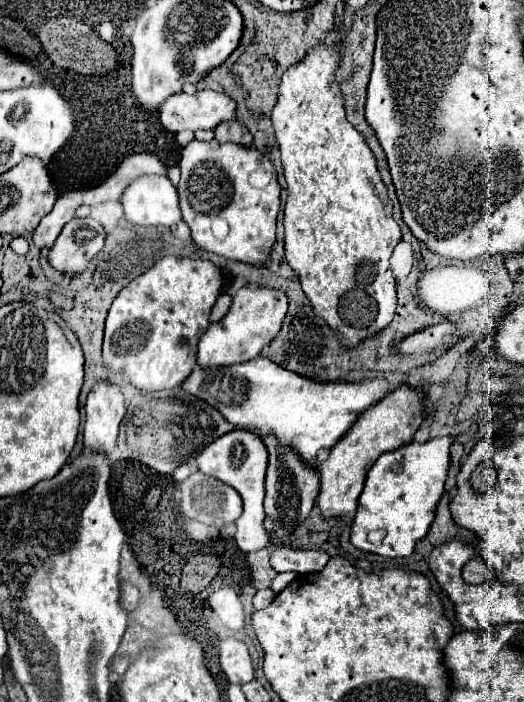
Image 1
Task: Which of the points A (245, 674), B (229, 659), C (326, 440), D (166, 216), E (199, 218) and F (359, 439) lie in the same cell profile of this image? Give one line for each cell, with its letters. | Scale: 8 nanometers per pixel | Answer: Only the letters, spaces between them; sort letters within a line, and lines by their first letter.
A B
C
D
E
F

